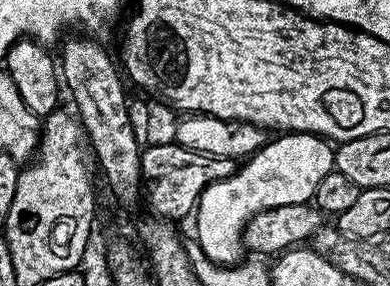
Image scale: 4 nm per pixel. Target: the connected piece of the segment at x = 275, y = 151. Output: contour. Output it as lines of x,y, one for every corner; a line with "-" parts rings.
291,132
278,137
274,144
266,143
264,147
249,156
232,176
216,180
198,196
195,209
197,244
207,259
217,263
214,265
232,266
242,259
243,233
245,224
251,217
275,206
310,203
316,197
319,182
323,182
323,178
327,178
327,174
334,171
335,152
328,139
314,136
311,132

